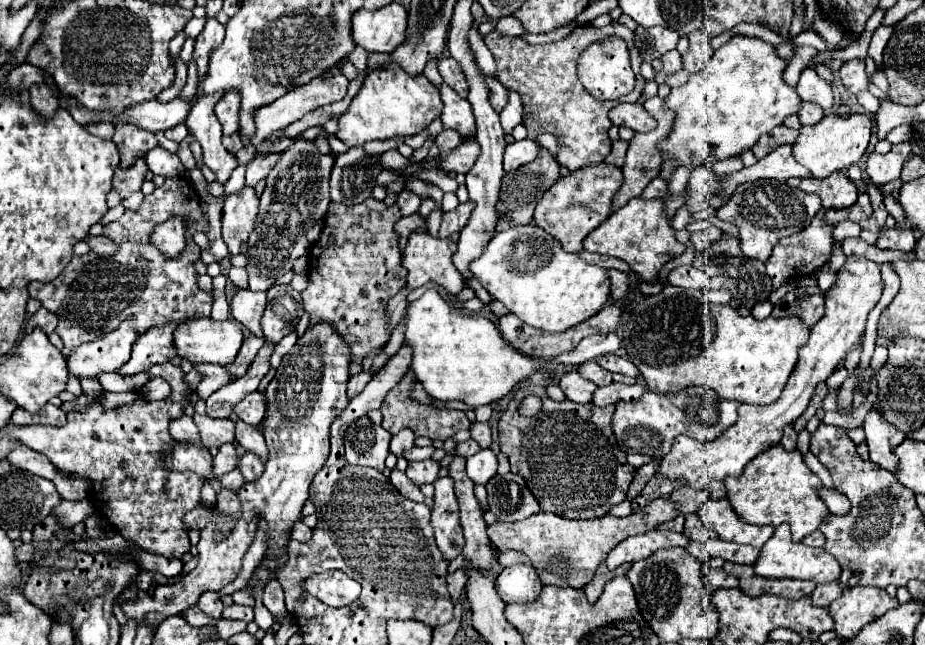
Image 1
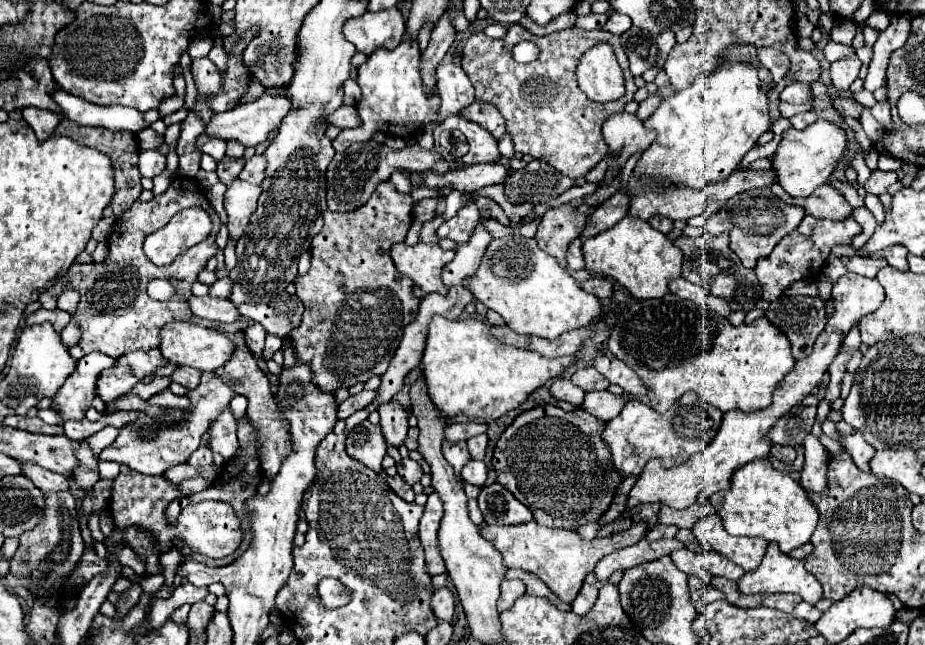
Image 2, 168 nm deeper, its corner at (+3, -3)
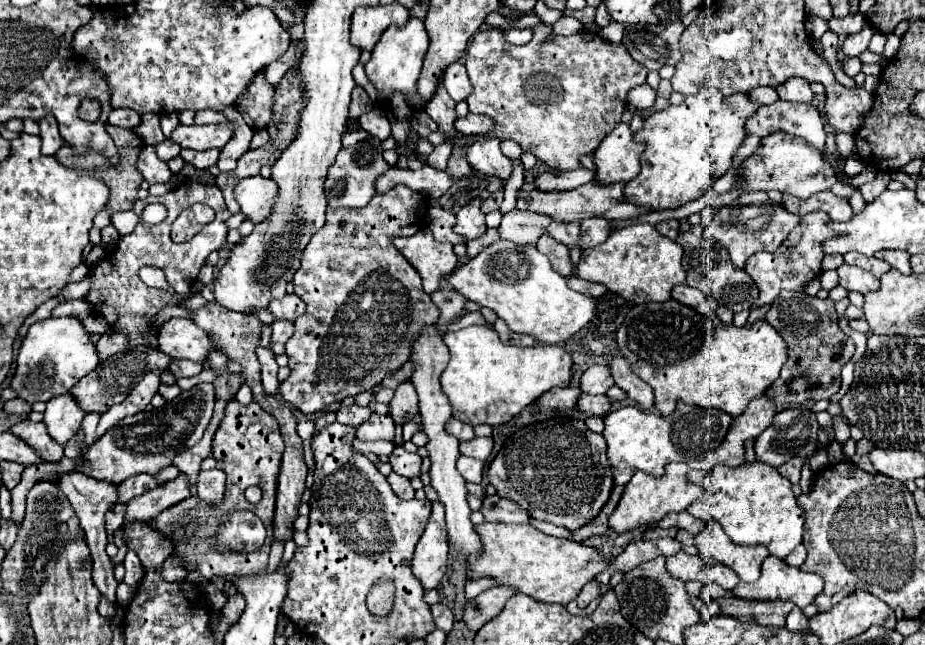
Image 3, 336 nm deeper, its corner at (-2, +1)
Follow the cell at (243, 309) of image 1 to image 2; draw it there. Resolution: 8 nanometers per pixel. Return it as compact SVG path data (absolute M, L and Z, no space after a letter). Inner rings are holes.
M253 324L245 330L245 342L249 346L249 350L253 352L253 356L257 360L261 360L261 348L263 348L263 342L265 342L265 330L261 324Z

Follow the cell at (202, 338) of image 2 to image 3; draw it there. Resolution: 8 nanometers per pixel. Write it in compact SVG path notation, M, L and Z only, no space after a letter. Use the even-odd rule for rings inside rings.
M170 318L158 330L158 348L168 354L170 358L186 358L192 362L204 364L210 356L212 342L188 318Z

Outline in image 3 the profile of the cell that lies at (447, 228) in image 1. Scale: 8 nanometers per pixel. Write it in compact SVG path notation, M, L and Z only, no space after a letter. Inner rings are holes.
M480 198L468 202L458 214L456 214L456 224L454 224L454 232L464 236L466 242L480 238L486 232L486 222L484 222L484 214L480 210Z

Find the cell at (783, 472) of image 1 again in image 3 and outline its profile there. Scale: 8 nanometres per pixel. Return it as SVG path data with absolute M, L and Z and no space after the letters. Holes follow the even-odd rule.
M746 462L738 468L720 464L710 470L702 486L706 492L686 510L692 516L702 518L706 522L710 520L720 522L724 532L736 544L744 544L744 546L762 544L770 550L770 554L778 558L786 558L802 542L804 510L792 492L790 480L786 480L786 476L782 476L770 464Z

